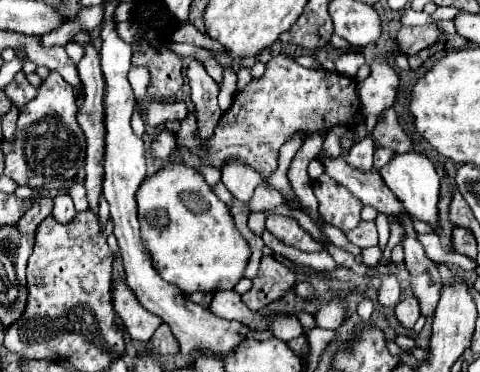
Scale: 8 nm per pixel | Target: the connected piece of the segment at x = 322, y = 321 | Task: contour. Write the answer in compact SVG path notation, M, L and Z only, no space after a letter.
M331 299L317 311L317 315L315 315L317 325L323 329L337 329L341 325L343 311L345 311L343 299Z

